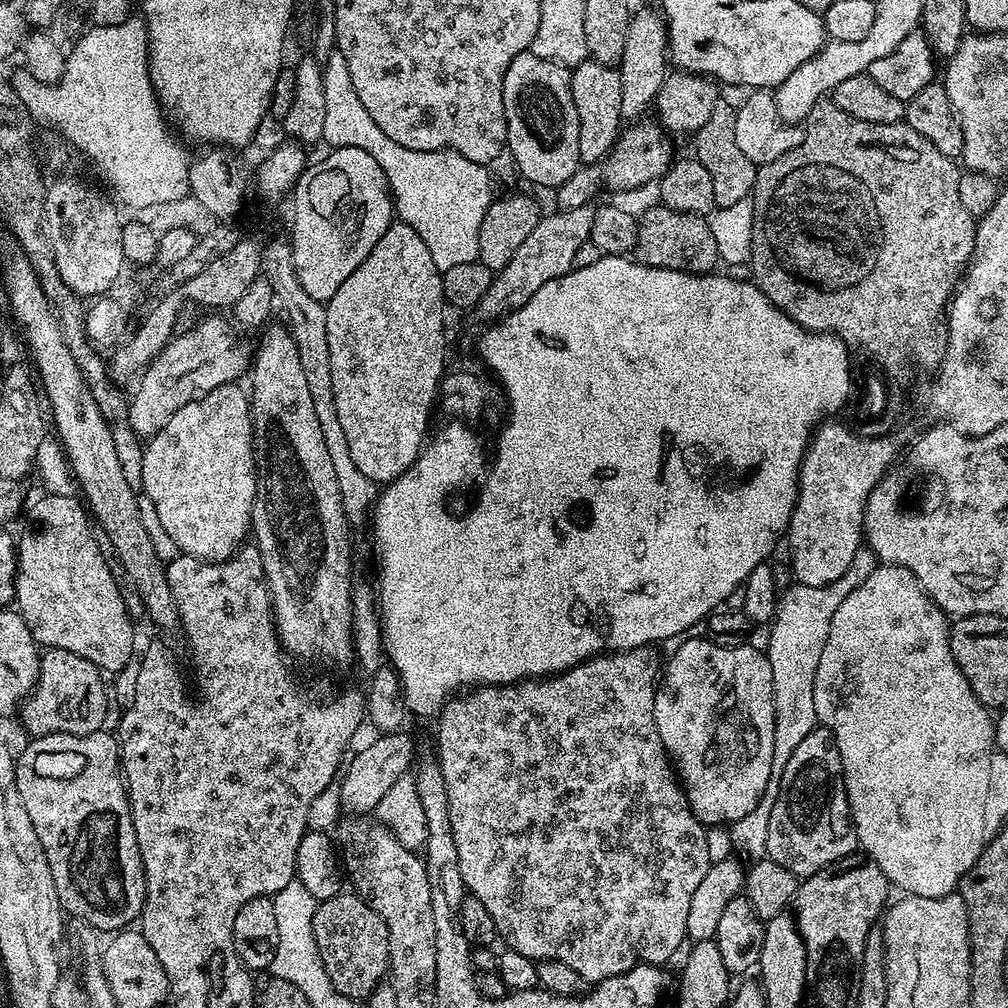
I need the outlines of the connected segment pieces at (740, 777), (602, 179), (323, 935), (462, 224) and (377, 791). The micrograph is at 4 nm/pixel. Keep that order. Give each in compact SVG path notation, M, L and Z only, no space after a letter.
M692 638L681 639L675 645L677 648L673 650L668 665L665 668L663 665L654 698L654 722L658 726L658 734L662 738L664 748L668 751L668 759L672 761L684 794L688 797L688 805L692 807L692 812L700 819L700 823L705 826L711 826L711 824L730 826L736 820L746 818L746 814L750 814L750 810L758 806L758 798L762 798L762 790L766 790L766 782L770 782L770 762L774 762L774 718L776 717L770 662L767 655L761 649L759 652L758 649L752 648L751 643L731 648L730 646L718 646L707 638L688 639Z
M638 120L627 125L604 160L598 164L581 165L566 182L555 189L555 207L559 211L577 209L578 206L591 203L592 196L604 187L610 190L634 190L650 182L655 183L664 176L674 158L668 140L670 138L655 121L644 121Z
M341 892L321 901L313 916L313 936L325 970L338 993L355 1001L363 1001L373 992L389 971L389 930L378 913L355 893Z
M333 50L322 67L326 105L323 143L332 144L328 146L333 149L366 150L366 154L382 166L382 174L386 174L388 190L392 194L395 215L418 230L418 238L426 242L426 250L430 250L430 258L434 258L434 266L441 273L452 266L479 261L478 226L482 226L482 218L486 218L486 210L494 199L489 169L451 150L423 152L398 146L394 138L386 138L386 134L382 134L378 122L374 122L366 106L362 106L358 90L354 90L354 81L350 78L350 69L346 67L346 58Z
M406 730L383 733L364 747L345 767L338 782L340 807L349 815L371 815L378 802L399 778L409 773L416 757L414 742Z

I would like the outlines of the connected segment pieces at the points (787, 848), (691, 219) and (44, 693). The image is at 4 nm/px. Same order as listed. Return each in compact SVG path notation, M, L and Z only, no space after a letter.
M818 726L790 754L786 770L782 770L782 786L778 802L770 810L770 826L766 834L767 859L786 866L798 878L807 878L818 870L853 855L857 851L856 827L848 809L848 791L844 788L842 758L834 734Z
M663 206L655 207L639 213L636 221L634 259L640 264L655 268L697 274L711 273L715 269L712 267L715 264L719 265L721 259L709 221L702 216L682 214L678 210L670 210Z
M47 649L40 658L40 676L36 680L36 687L31 696L23 701L24 724L28 727L28 736L50 736L55 732L88 736L92 732L99 732L105 727L104 719L108 716L108 692L104 689L105 677L99 668L86 658L78 658L78 654L70 654L70 650Z

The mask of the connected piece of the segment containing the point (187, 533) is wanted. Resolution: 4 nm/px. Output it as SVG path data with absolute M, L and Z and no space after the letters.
M239 383L223 384L212 392L205 392L199 398L192 400L186 406L182 406L158 430L156 436L147 441L144 457L142 458L142 489L143 495L152 503L154 510L158 514L158 522L162 522L162 530L170 534L170 538L175 542L177 549L185 556L193 556L195 560L228 560L236 553L236 549L241 547L249 539L252 527L252 507L256 497L256 455L252 449L252 406L250 396L247 391L240 389Z

